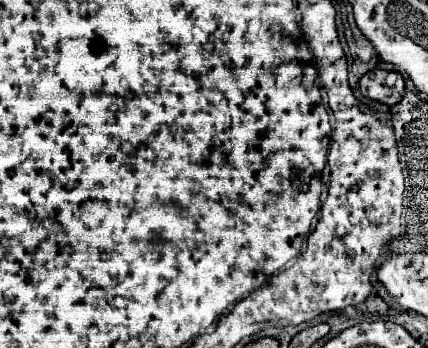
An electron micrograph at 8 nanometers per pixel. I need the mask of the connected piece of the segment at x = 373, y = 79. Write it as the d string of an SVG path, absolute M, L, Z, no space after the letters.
M373 68L359 80L359 90L365 98L391 106L391 104L401 102L405 84L403 84L403 76L399 72Z

